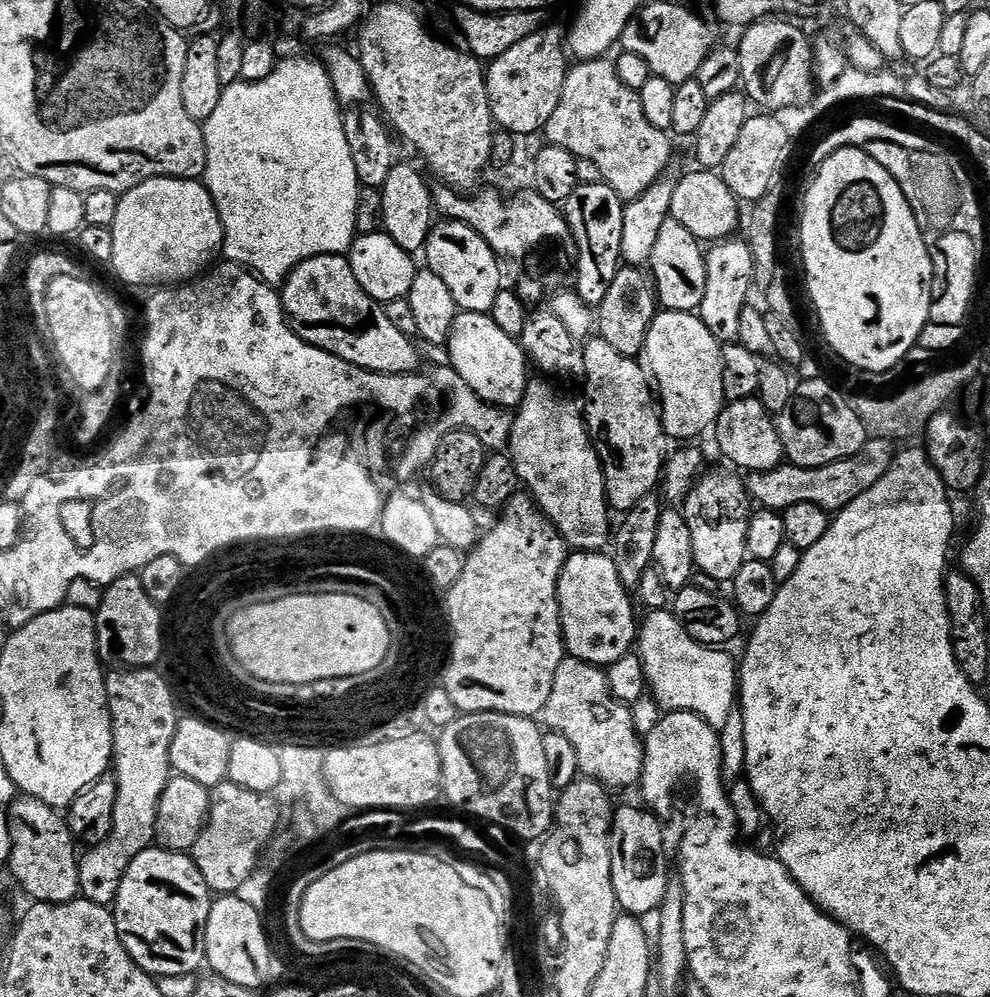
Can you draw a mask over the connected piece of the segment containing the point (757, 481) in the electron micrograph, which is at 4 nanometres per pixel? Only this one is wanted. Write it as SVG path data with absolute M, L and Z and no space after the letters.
M872 438L862 446L862 450L858 450L858 454L830 462L830 466L799 468L783 464L769 472L753 472L746 480L748 494L764 510L783 510L798 502L814 502L814 506L822 506L829 514L835 514L866 494L866 490L870 490L870 486L874 486L874 482L892 468L892 448L893 441Z

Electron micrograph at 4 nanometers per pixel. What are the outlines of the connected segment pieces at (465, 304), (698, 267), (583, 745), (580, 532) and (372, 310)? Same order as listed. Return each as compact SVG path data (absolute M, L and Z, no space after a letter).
M441 219L428 236L427 254L427 268L438 274L442 282L446 282L446 287L449 288L459 311L491 313L494 300L498 298L502 289L500 283L502 260L475 230L457 220Z
M669 218L664 221L662 230L658 230L658 242L654 242L654 254L650 261L650 275L656 282L656 298L661 309L669 312L696 312L699 309L702 298L706 298L706 252L702 247L701 241L696 240L694 234L690 234L690 230L686 230L686 226L682 226L682 222Z
M565 658L558 666L558 674L554 674L554 686L550 690L550 698L546 698L546 706L542 713L542 724L549 732L562 734L574 748L576 766L581 777L597 780L609 790L628 788L639 785L644 775L644 740L636 733L636 720L632 717L633 709L621 704L612 696L608 685L608 674L603 667L588 664L584 660Z
M533 379L524 392L520 407L511 417L511 432L507 447L512 466L525 489L536 501L537 507L560 532L565 544L573 551L603 551L611 541L610 505L605 490L604 466L596 453L596 445L586 423L586 412L576 400L559 392L544 380Z
M347 255L315 256L302 262L288 275L282 285L282 303L284 314L291 324L294 334L307 344L316 348L325 348L332 356L344 359L354 366L368 371L380 372L383 375L406 375L415 373L420 367L420 352L415 348L413 337L402 334L402 330L390 323L386 318L384 305L366 294L358 286L358 278L354 278L354 270L350 266Z

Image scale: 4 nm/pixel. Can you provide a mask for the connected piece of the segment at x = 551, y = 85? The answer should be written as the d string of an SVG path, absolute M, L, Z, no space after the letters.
M541 30L522 42L511 46L510 50L491 61L486 68L486 83L488 85L488 101L492 107L492 118L513 137L518 135L534 135L539 133L550 122L550 114L554 114L558 106L558 98L562 98L562 86L568 76L570 67L566 59L565 49L556 41L556 36L549 30Z

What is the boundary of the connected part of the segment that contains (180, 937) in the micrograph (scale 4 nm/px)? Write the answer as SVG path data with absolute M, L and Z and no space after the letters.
M163 846L147 848L142 854L138 854L138 858L134 858L134 862L130 862L116 895L114 915L122 946L130 954L132 961L153 978L188 976L191 972L198 971L200 964L202 968L206 960L204 935L213 899L214 893L202 878L191 855L170 852Z

